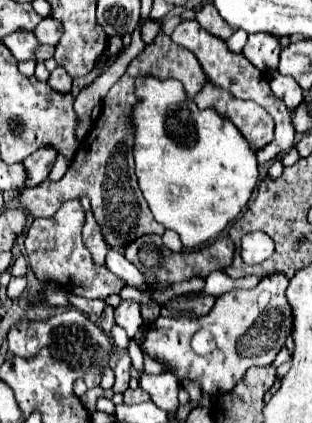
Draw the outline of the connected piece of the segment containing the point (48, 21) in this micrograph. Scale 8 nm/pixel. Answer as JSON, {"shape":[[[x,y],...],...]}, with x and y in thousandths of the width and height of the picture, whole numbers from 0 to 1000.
{"shape":[[[135,43],[135,52],[115,61],[109,85],[122,90],[128,104],[167,104],[179,109],[192,85],[199,85],[199,66],[192,66],[192,47],[179,43]]]}

